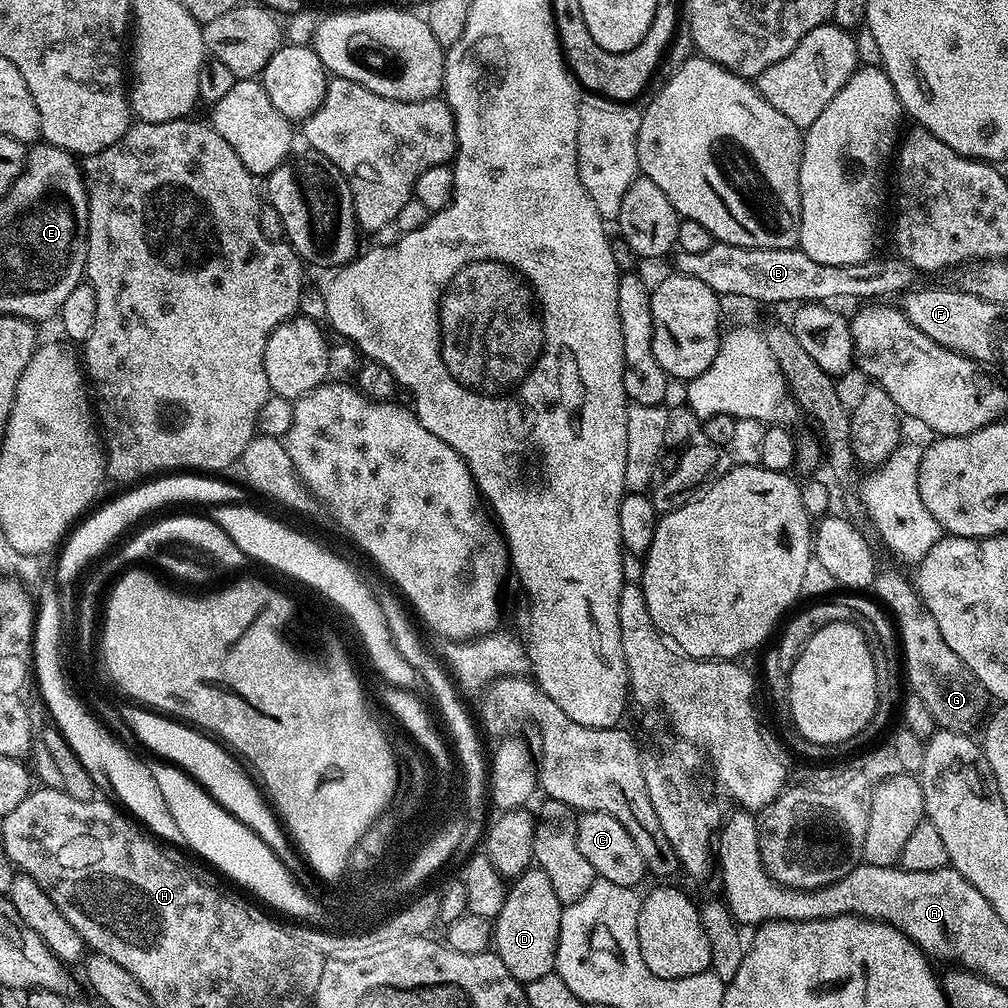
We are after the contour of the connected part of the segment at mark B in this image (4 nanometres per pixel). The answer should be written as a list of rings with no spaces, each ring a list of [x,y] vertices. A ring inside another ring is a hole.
[[[713,242],[710,246],[710,250],[702,251],[698,254],[686,254],[685,252],[677,251],[676,256],[676,268],[675,271],[681,276],[689,276],[690,278],[698,278],[698,282],[706,282],[706,286],[710,286],[710,290],[714,290],[720,296],[724,295],[741,295],[742,298],[752,298],[757,305],[763,306],[763,304],[788,304],[791,300],[795,302],[836,302],[832,300],[860,300],[856,302],[872,302],[877,298],[888,298],[884,296],[892,296],[895,292],[903,293],[906,289],[909,289],[912,285],[912,276],[914,277],[914,269],[905,263],[904,260],[899,258],[891,258],[892,260],[879,260],[879,258],[873,258],[862,262],[861,264],[847,264],[846,266],[830,266],[826,262],[814,262],[814,258],[807,256],[805,252],[801,252],[799,247],[795,248],[743,248],[742,246],[734,246],[733,244],[722,244],[719,242]]]

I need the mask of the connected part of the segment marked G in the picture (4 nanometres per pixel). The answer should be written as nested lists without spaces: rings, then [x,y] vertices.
[[[894,569],[877,571],[872,579],[871,595],[890,613],[898,633],[899,647],[904,647],[904,668],[908,671],[908,684],[911,695],[926,702],[926,710],[934,714],[937,725],[950,732],[971,733],[972,727],[984,712],[986,693],[976,680],[976,675],[946,646],[934,614],[930,614],[920,601],[913,581],[899,576]]]

